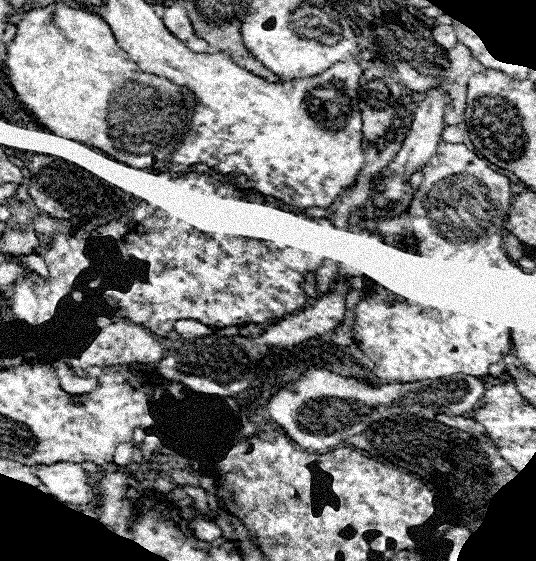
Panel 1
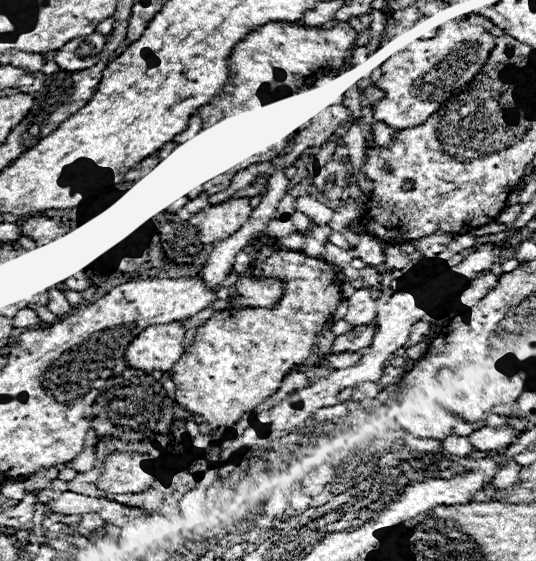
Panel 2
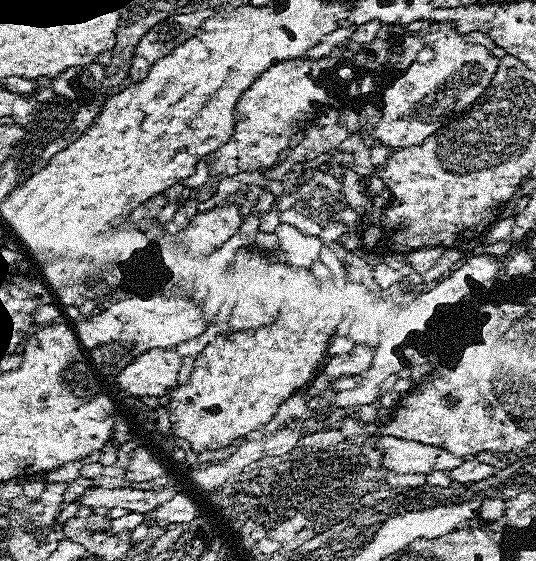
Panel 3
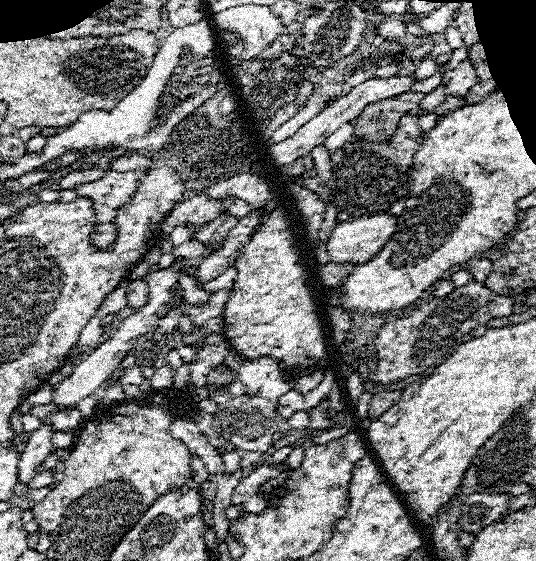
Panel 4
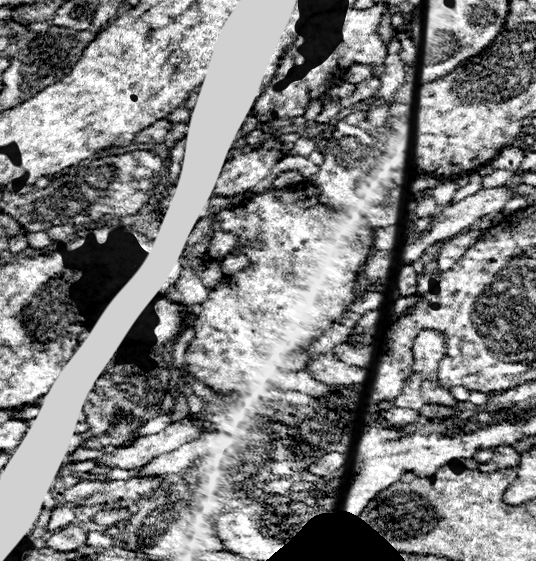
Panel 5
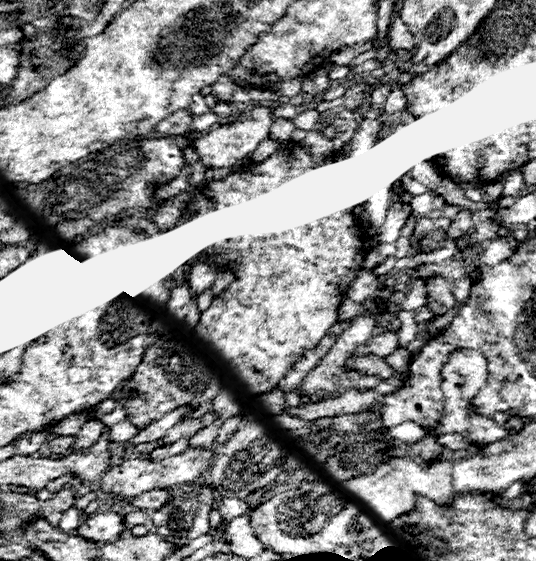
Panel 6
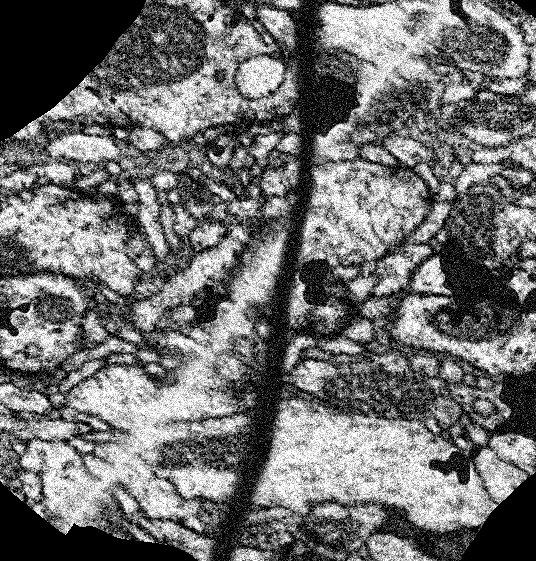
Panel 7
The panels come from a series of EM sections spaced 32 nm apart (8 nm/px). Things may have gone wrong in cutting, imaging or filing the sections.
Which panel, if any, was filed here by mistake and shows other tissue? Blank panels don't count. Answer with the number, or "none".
1

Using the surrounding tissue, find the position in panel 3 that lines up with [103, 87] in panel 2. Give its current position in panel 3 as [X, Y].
[102, 123]

